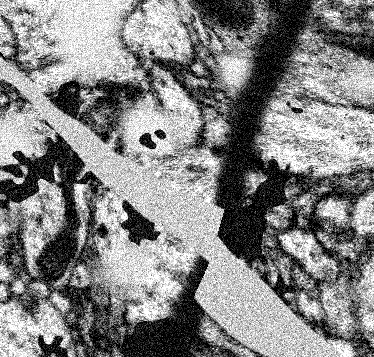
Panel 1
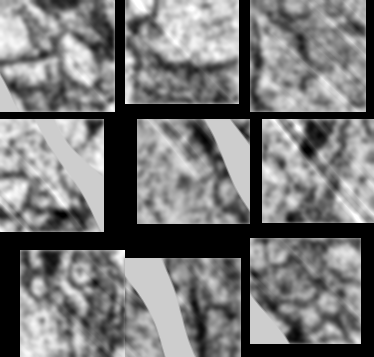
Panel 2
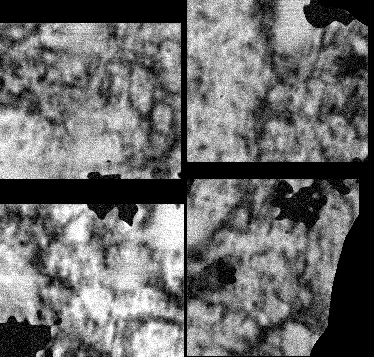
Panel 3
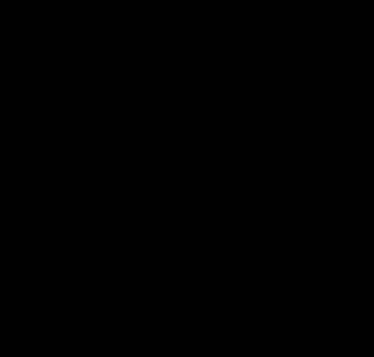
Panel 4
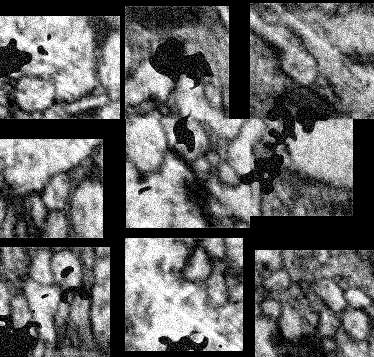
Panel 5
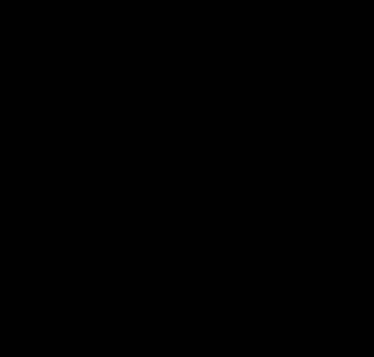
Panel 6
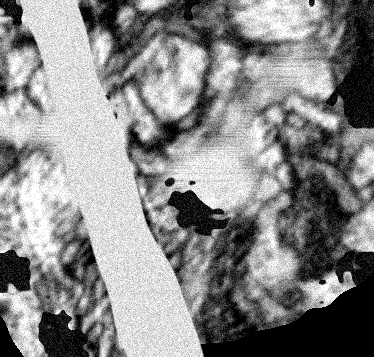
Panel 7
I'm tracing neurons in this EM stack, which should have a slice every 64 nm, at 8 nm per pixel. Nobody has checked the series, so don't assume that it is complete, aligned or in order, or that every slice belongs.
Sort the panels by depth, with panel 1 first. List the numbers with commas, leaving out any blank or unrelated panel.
1, 2, 3, 5, 7

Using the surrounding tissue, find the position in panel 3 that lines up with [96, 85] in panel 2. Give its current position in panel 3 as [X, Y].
[85, 263]

